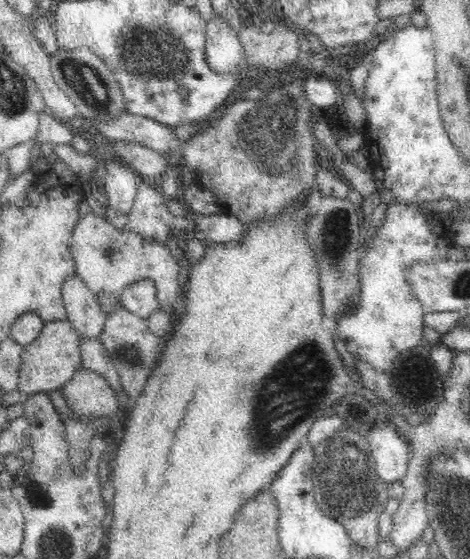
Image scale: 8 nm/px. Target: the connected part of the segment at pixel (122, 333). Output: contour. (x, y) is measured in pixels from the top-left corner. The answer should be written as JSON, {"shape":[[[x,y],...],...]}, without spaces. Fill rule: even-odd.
{"shape":[[[121,301],[114,313],[107,314],[103,331],[101,331],[100,340],[105,346],[111,361],[120,376],[124,392],[131,400],[143,393],[148,378],[151,376],[152,367],[156,366],[164,345],[164,338],[155,335],[150,329],[148,321],[127,312]]]}

